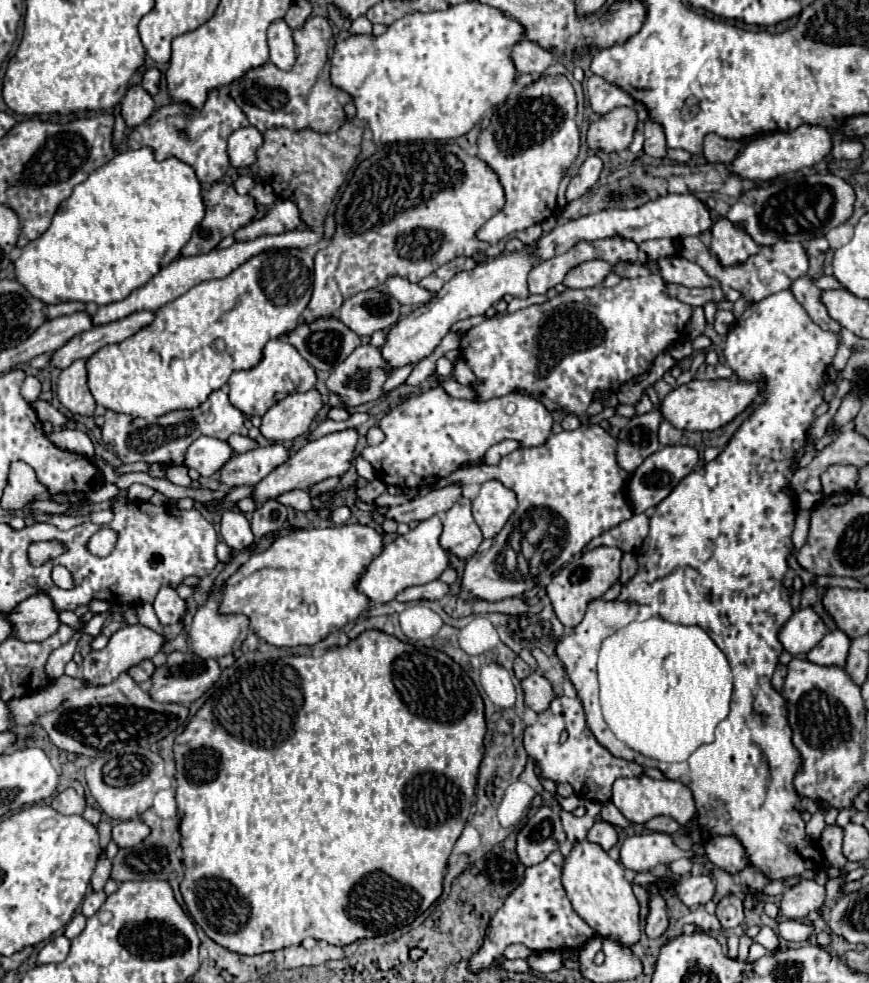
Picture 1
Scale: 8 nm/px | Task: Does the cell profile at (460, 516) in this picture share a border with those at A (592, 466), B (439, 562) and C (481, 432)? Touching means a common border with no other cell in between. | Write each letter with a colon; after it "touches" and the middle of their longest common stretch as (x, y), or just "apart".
A: touches (476, 549)
B: touches (440, 535)
C: apart

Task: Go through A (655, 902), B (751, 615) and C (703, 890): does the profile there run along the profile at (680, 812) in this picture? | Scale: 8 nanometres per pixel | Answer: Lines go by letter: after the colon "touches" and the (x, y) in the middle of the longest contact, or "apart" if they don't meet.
A: apart
B: touches (692, 796)
C: apart

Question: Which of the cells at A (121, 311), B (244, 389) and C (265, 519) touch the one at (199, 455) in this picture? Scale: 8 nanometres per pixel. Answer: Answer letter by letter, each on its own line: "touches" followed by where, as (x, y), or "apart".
A: apart
B: apart
C: apart

